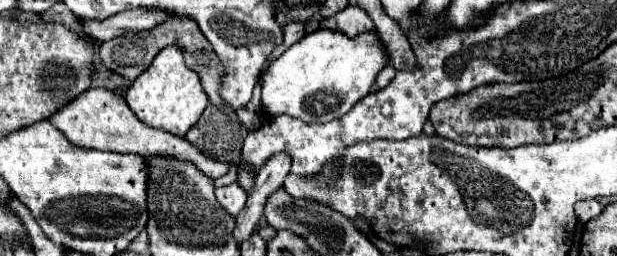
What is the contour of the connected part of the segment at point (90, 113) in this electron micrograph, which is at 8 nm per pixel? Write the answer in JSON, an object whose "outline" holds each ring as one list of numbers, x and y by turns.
{"outline":[[90,88,88,92,80,94,78,100,72,100,64,108,60,108,56,116,50,118,50,122,76,146,112,150,112,152,122,152,122,154,166,156,174,160,184,160,184,162,192,162,200,172,208,174,208,178,212,180,224,176,230,168,230,164,226,162,208,158,200,148,196,148,186,138,178,138,168,132,160,132,156,128,148,128,144,122,136,120,136,114,130,112,126,100,108,88]]}

